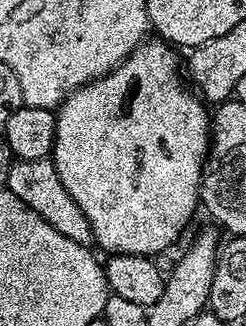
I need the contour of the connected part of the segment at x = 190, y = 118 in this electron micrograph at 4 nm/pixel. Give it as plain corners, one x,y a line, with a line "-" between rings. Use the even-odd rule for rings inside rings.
144,39
143,43
138,44
113,71
96,80
90,80
88,84
81,86
75,92
70,92
55,112
55,145
50,159
54,161
57,175
62,185
65,186
65,190
69,192
69,197
73,198
80,207
81,214
88,219
94,243
98,246
100,244
107,254
158,257
158,252
165,251
186,230
187,223
195,216
195,207
197,209
200,207
199,179
203,176
203,162
209,155
209,145
213,139
212,117
209,115
208,105
192,91
188,81
181,75
181,56
179,60
178,54
180,55
166,40

